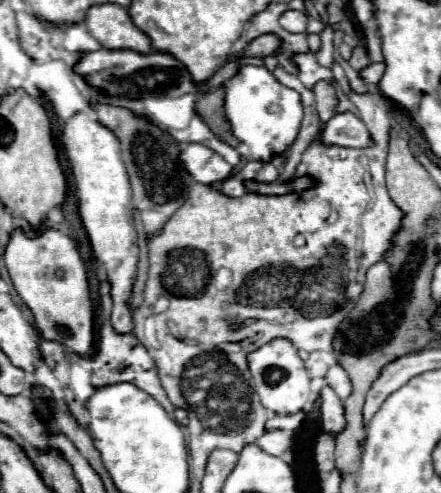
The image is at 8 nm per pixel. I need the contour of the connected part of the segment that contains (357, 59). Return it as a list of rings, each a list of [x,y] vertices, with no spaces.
[[[358,45],[354,51],[352,51],[352,57],[350,57],[350,61],[348,61],[356,71],[360,71],[360,69],[364,69],[364,67],[368,67],[372,61],[370,61],[370,55],[368,55],[368,51],[362,47],[362,45]]]

